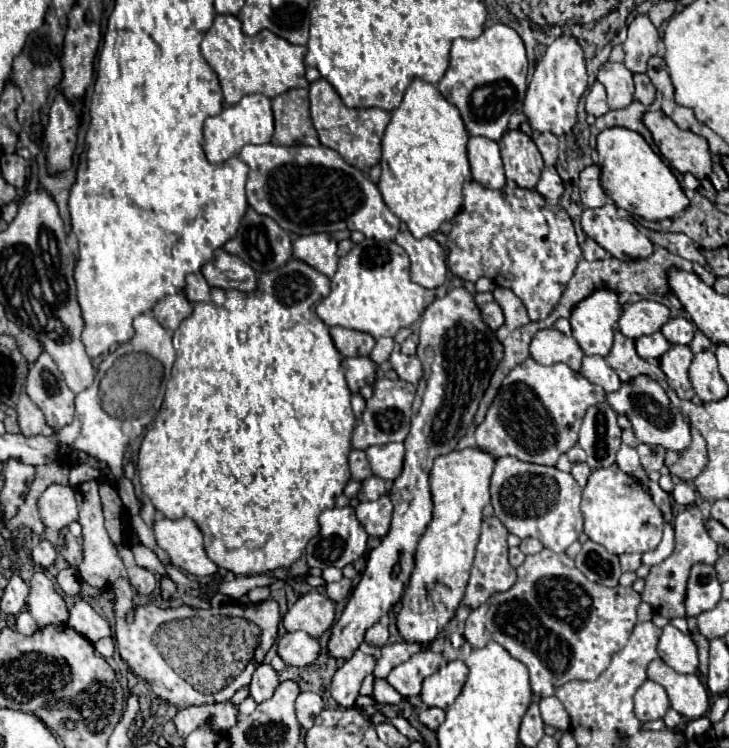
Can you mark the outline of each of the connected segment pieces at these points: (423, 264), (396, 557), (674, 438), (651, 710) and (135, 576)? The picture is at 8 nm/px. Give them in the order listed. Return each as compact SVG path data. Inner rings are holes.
M398 232L396 244L400 244L412 260L412 282L424 288L438 288L446 280L446 252L430 236L414 238L410 232Z
M464 288L450 290L444 298L436 298L420 318L420 344L418 358L424 366L426 392L422 406L412 416L410 434L404 440L406 458L404 470L396 478L390 500L394 504L392 526L382 538L380 546L368 556L362 580L354 588L340 620L332 626L328 642L330 656L336 660L348 660L354 650L364 642L364 634L384 616L402 596L404 584L408 582L414 568L414 552L420 536L432 520L432 498L430 498L430 470L434 458L456 450L458 440L474 422L478 404L490 384L490 378L502 360L504 346L496 334L482 320L480 308L474 296Z
M642 374L642 376L632 378L630 382L622 382L622 386L616 392L606 394L606 402L616 414L624 414L630 420L638 442L658 444L658 446L664 446L666 450L674 450L674 452L682 452L684 448L688 448L690 426L684 422L682 412L670 402L664 388L650 376Z
M646 680L634 694L634 712L640 722L664 718L668 708L670 700L666 696L666 690L652 680Z
M122 558L128 570L128 578L132 582L132 586L138 590L138 594L152 594L156 588L156 576L144 568L140 568L134 558Z

